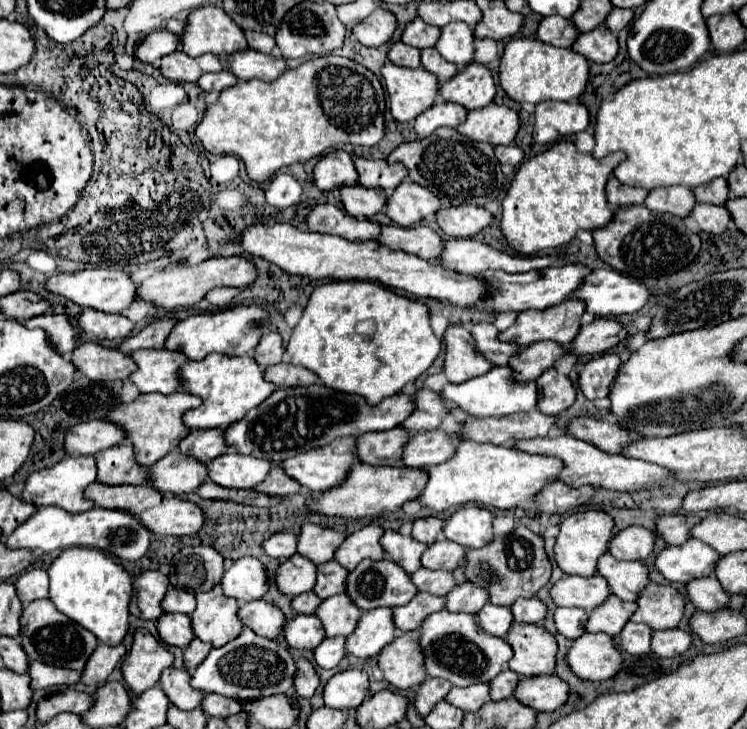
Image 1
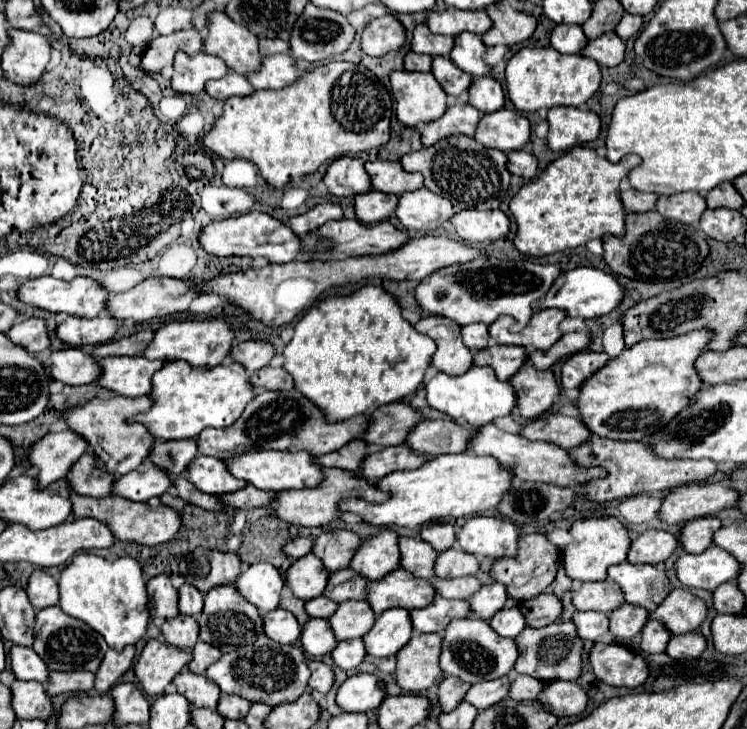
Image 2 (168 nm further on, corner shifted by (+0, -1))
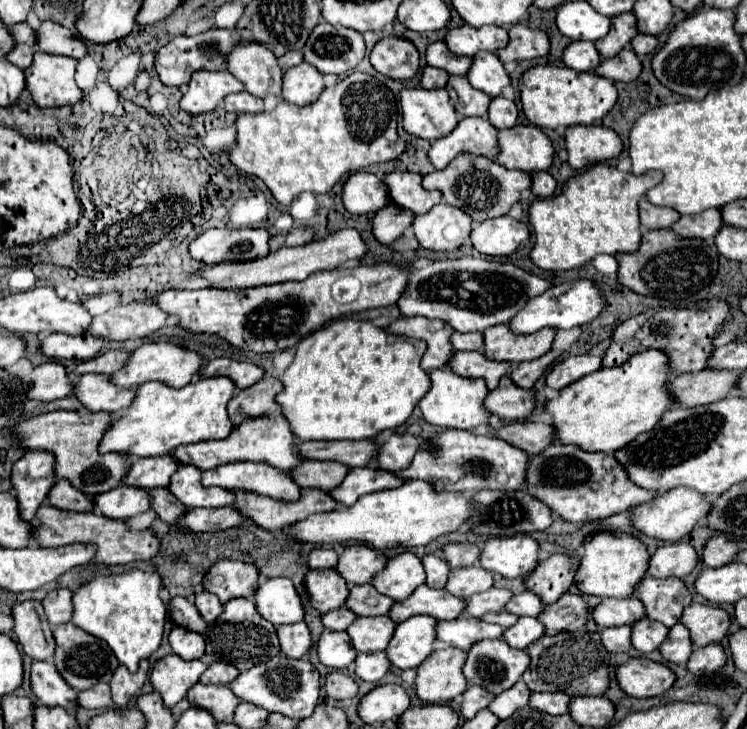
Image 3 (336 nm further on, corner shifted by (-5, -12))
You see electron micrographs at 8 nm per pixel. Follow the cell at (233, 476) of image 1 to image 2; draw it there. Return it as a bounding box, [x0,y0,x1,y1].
[187,455,245,493]

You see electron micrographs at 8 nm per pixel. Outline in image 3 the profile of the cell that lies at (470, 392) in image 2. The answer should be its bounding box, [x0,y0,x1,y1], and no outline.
[420,370,492,430]

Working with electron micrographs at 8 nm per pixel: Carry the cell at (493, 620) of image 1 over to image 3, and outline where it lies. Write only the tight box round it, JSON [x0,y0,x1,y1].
[502,616,544,648]

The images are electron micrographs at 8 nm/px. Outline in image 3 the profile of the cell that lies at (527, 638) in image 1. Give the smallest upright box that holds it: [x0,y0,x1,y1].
[524,630,610,696]

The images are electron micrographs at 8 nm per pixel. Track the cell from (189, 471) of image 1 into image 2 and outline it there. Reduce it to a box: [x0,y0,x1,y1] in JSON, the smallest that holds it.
[111,461,171,501]

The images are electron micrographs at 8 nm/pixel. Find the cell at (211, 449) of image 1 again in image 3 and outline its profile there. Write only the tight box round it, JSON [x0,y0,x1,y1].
[124,454,180,488]

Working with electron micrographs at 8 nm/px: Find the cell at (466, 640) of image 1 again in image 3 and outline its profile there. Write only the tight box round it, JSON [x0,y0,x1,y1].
[462,640,530,694]

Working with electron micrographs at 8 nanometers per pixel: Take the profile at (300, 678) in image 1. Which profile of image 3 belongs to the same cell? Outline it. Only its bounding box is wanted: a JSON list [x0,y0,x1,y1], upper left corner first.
[324,670,358,700]

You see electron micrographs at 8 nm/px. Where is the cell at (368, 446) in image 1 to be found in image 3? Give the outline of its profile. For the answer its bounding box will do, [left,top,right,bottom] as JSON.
[290,460,350,492]

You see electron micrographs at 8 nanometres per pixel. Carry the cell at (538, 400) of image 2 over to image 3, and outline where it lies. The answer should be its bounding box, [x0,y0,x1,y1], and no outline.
[486,376,536,422]

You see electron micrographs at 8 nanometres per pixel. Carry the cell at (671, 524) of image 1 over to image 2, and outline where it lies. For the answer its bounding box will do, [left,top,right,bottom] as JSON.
[681,517,721,553]

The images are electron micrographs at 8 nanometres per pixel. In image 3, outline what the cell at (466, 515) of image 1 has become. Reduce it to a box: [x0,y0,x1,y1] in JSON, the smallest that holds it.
[480,536,538,578]

